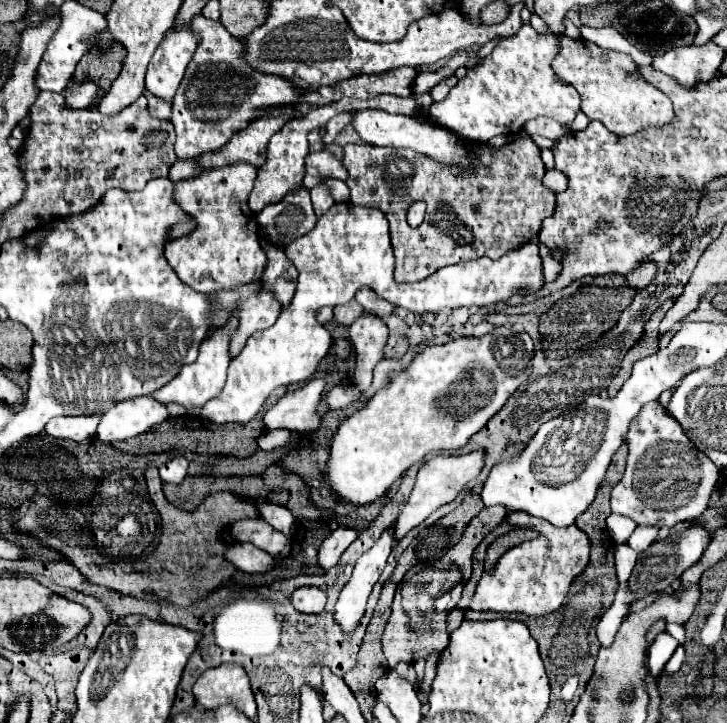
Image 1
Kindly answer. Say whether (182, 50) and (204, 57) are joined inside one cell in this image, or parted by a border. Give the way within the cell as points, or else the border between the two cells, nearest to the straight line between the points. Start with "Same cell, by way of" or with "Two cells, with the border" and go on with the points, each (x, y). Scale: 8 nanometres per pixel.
Two cells, with the border (172, 101), (200, 43), (199, 34), (194, 30), (194, 26), (190, 22)

